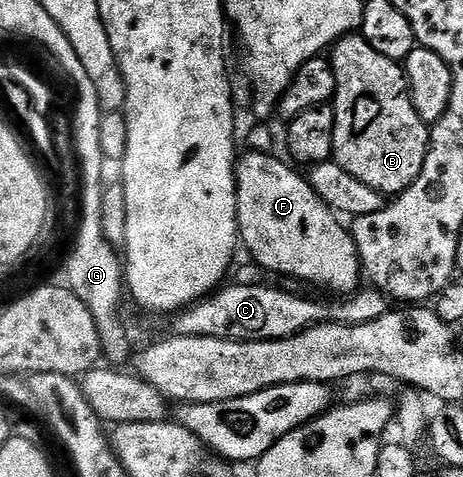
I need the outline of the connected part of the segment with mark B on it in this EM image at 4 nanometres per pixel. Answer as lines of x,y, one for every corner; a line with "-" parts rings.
357,32
347,34
333,43
331,63
337,85
336,97
331,102
335,112
333,158
340,166
347,168
355,180
363,180
363,184
375,188
381,194
401,194
421,174
429,151
430,131
419,112
415,112
404,69
398,63
387,60
387,56
379,56
379,52
375,52
375,48
371,48
371,44
367,44
367,40

